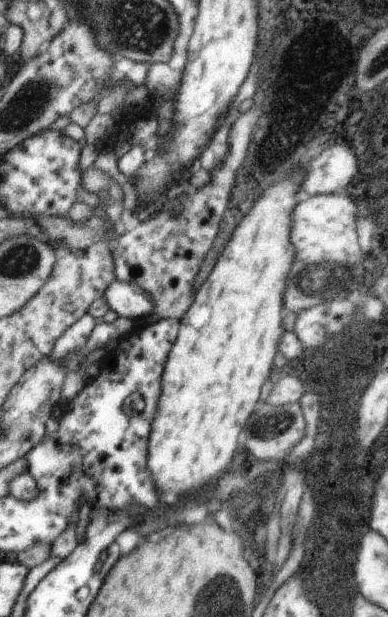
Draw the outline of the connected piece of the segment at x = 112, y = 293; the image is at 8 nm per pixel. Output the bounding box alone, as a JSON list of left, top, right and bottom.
[103,279,155,321]

